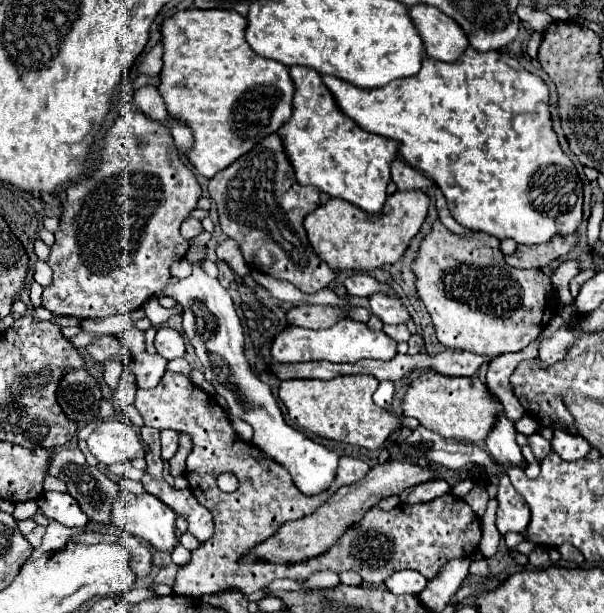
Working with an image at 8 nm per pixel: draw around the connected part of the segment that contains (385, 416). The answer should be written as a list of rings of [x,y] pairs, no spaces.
[[[338,375],[334,379],[292,379],[282,381],[278,389],[280,401],[288,409],[288,417],[296,427],[310,431],[324,439],[344,441],[366,449],[380,449],[396,427],[404,427],[406,421],[388,409],[378,407],[372,401],[378,389],[378,379],[372,375]]]

